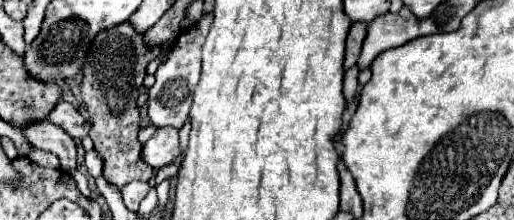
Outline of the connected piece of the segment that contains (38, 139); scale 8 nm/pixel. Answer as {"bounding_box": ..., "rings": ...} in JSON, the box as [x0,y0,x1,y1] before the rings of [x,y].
{"bounding_box":[23,120,77,170],"rings":[[[45,120],[25,128],[23,134],[35,148],[57,154],[63,170],[77,168],[77,144],[65,130],[59,130],[59,126]]]}

